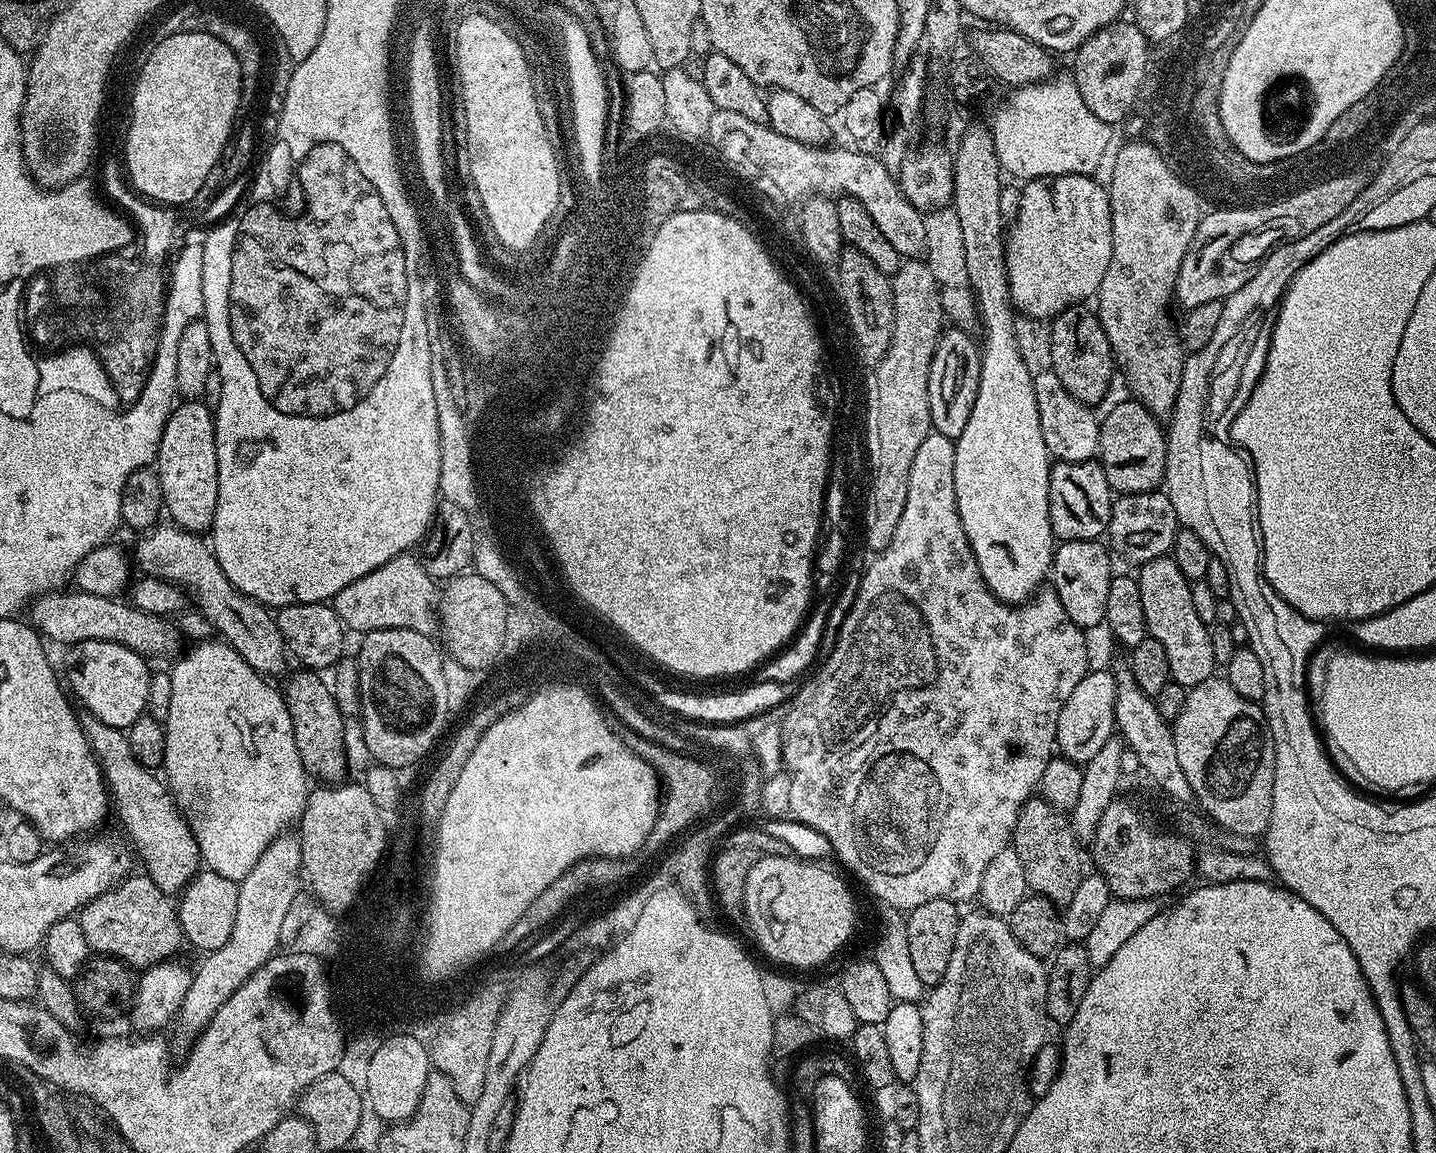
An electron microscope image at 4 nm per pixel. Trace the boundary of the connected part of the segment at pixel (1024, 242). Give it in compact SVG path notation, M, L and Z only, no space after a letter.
M1047 176L1029 180L1021 188L1016 221L1011 221L1004 246L1008 285L1012 303L1021 313L1048 322L1070 306L1091 301L1102 286L1102 278L1106 278L1114 246L1108 190L1092 176Z

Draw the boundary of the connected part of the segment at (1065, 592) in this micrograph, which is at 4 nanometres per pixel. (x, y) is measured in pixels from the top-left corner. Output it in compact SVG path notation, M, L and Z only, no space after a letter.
M1066 540L1057 543L1052 553L1051 587L1058 594L1066 614L1070 614L1070 622L1083 629L1105 620L1106 598L1110 598L1113 557L1108 556L1109 549L1102 545L1100 540Z

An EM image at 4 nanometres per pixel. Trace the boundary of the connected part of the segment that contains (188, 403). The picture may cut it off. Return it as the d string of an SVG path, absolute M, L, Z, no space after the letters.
M203 399L184 400L173 407L162 430L154 467L160 476L162 498L167 515L172 515L169 516L171 523L177 524L179 528L185 528L187 532L207 533L212 527L212 519L218 502L218 454L216 453L214 412L213 409L204 405Z

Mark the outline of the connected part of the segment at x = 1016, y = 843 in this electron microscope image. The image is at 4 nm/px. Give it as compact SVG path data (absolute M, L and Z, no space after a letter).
M1043 798L1026 801L1012 831L1010 847L1015 850L1022 862L1029 893L1045 896L1057 906L1066 905L1070 898L1074 898L1074 890L1078 890L1078 882L1082 875L1081 845L1074 837L1070 819L1065 813L1050 806L1050 802Z

